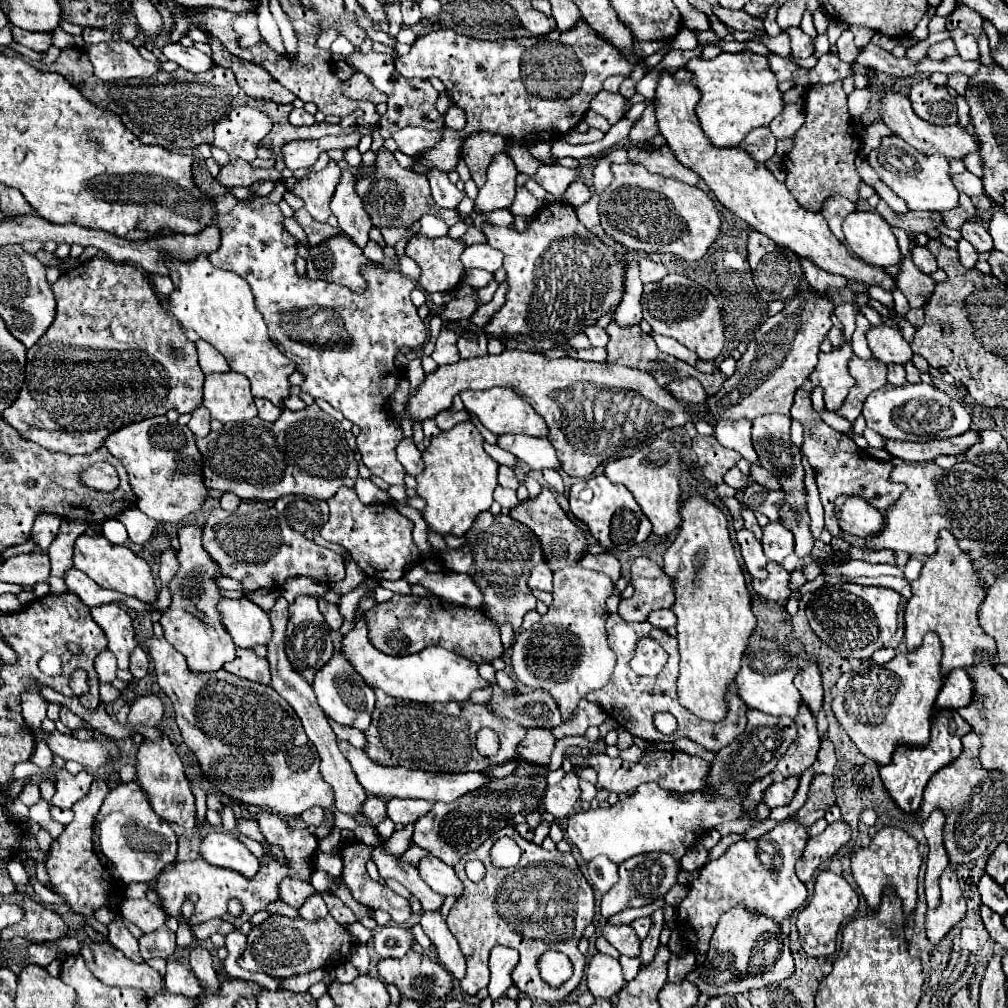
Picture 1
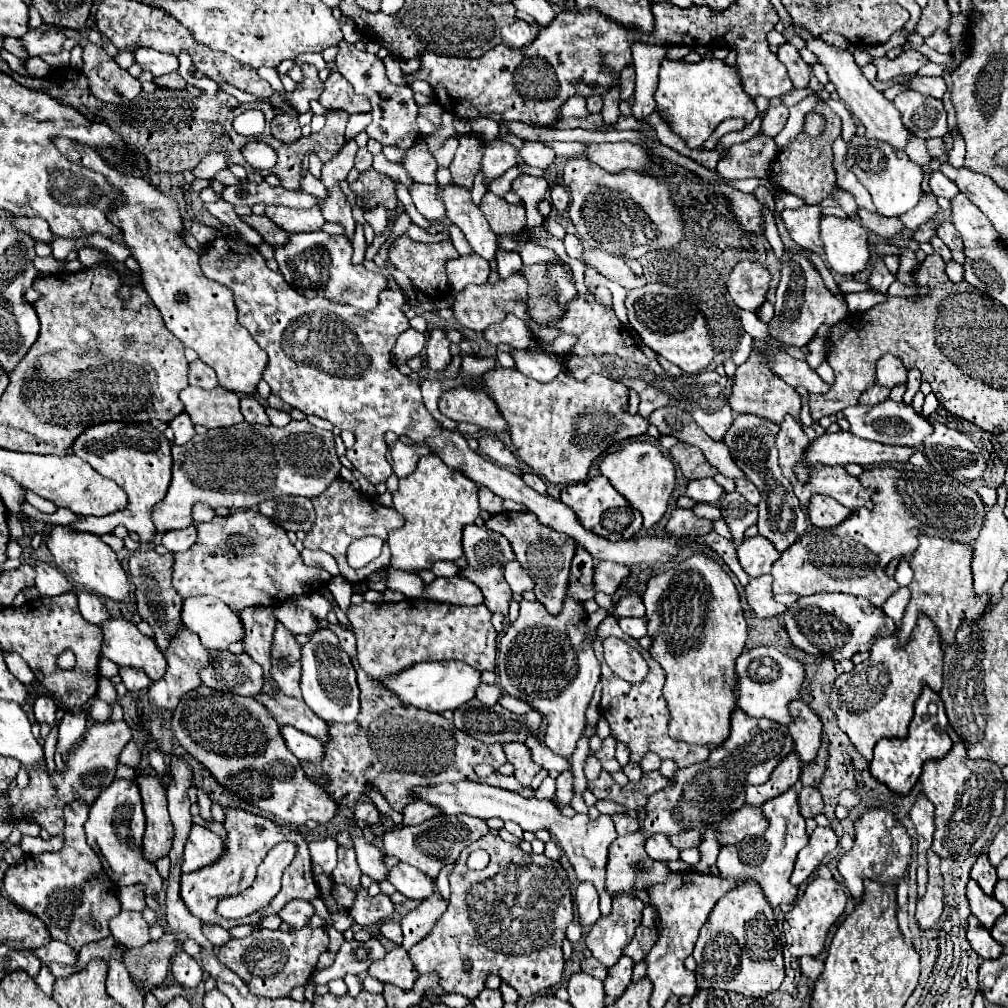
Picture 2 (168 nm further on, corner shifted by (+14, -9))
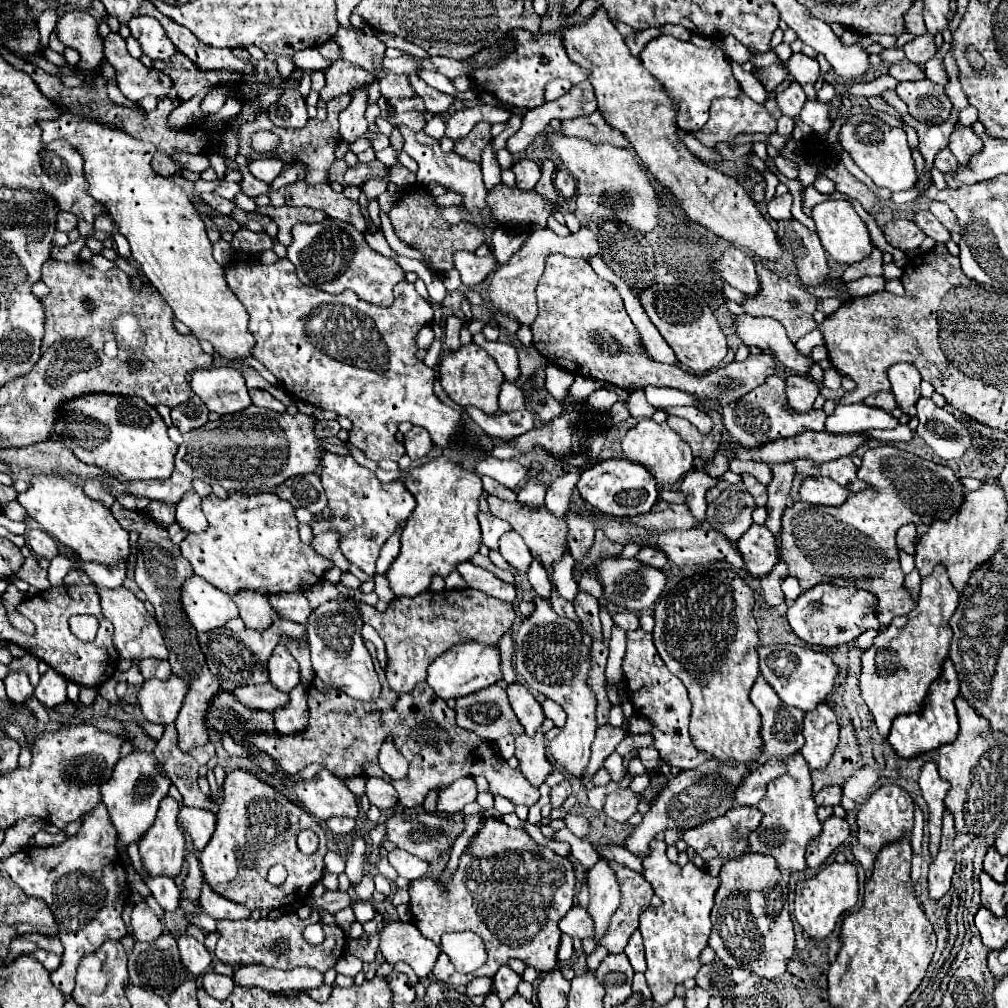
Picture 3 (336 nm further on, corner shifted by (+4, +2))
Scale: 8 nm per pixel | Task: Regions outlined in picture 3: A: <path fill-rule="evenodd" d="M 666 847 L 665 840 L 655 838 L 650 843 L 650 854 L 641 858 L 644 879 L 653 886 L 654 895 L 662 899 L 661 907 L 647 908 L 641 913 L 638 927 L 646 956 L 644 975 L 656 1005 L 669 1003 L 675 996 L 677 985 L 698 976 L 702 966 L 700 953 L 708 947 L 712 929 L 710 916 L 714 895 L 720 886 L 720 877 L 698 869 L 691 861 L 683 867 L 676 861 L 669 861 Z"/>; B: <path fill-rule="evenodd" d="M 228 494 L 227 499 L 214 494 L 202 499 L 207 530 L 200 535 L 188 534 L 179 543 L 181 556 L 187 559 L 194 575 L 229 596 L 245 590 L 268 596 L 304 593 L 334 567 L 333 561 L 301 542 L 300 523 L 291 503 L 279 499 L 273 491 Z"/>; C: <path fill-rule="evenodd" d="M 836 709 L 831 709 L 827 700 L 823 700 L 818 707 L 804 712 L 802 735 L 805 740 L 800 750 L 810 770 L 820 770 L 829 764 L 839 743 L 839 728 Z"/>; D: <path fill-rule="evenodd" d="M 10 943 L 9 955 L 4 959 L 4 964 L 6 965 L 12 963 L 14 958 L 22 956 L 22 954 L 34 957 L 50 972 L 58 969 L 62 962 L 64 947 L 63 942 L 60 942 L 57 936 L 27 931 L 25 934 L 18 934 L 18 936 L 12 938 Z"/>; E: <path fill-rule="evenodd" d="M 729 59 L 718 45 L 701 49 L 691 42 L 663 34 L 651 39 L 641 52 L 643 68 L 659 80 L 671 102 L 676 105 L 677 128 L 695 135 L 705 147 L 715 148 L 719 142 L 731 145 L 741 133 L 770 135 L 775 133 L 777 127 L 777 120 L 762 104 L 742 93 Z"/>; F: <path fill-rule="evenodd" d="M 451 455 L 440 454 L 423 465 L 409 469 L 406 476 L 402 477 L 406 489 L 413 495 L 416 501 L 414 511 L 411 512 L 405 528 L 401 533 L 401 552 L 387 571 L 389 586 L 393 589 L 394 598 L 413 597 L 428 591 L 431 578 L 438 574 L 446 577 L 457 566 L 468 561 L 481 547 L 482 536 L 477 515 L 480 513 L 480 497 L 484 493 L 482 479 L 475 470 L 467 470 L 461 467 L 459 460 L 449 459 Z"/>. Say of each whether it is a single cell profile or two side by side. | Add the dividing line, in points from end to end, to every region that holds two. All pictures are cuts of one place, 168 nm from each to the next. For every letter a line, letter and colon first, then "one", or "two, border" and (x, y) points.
A: one
B: one
C: one
D: two, border (25, 953), (35, 949), (43, 949), (61, 956)
E: two, border (742, 93), (735, 97), (716, 98), (710, 104), (708, 118), (692, 134)
F: one

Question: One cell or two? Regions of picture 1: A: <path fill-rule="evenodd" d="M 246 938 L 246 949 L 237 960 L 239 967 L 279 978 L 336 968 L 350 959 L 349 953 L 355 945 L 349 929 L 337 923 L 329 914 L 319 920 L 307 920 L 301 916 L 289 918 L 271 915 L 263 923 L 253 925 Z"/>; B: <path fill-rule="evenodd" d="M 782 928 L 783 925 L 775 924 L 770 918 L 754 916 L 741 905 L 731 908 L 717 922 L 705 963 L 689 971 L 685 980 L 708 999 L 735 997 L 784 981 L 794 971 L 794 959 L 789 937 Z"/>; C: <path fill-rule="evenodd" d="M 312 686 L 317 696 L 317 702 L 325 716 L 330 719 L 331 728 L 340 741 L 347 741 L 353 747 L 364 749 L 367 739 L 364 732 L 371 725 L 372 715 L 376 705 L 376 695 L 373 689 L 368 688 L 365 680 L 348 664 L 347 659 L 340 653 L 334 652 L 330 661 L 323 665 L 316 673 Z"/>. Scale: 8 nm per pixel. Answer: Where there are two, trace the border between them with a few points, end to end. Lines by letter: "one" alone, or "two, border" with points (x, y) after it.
A: one
B: one
C: two, border (330, 720), (332, 719), (345, 726), (358, 728), (363, 732)

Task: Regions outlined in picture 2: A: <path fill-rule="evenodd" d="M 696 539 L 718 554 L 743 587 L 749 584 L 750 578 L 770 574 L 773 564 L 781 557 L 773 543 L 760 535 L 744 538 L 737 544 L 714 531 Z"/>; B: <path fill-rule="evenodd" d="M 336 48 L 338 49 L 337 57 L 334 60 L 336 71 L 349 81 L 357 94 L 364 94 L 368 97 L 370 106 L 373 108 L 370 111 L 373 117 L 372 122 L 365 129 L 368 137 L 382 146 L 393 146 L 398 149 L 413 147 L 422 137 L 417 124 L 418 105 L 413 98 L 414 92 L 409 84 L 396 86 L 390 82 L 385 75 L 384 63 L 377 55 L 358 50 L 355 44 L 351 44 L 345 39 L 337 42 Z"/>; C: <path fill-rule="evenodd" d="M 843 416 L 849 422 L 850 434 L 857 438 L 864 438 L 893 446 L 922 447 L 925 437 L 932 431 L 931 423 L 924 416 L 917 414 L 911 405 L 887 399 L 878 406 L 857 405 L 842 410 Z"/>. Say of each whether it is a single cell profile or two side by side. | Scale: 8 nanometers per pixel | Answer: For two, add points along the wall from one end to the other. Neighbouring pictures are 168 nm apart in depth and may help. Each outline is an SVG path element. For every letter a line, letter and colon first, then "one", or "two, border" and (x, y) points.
A: two, border (736, 544), (735, 552), (738, 562), (750, 577)
B: one
C: one

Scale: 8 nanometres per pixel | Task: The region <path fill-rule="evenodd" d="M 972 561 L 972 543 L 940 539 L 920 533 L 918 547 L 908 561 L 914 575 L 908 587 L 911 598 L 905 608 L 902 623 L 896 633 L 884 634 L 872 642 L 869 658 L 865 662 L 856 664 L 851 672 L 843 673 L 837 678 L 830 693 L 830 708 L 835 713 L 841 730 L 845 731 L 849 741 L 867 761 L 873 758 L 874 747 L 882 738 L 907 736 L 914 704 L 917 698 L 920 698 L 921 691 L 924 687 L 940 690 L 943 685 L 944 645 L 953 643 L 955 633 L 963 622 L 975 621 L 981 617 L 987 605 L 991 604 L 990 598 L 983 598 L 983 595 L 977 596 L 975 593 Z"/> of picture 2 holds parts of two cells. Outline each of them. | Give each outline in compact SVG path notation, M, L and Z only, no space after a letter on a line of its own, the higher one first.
M920 533L918 547L908 561L914 575L908 587L911 591L911 598L905 608L902 623L896 631L901 643L909 639L917 618L922 613L925 613L935 623L942 645L953 643L955 633L963 622L975 621L981 617L982 612L991 603L990 598L983 598L983 595L977 596L975 593L972 561L972 543L940 539Z
M925 613L917 618L905 643L893 633L872 642L869 658L851 672L837 678L830 693L830 708L841 730L845 731L861 756L870 761L874 747L882 738L905 738L914 713L914 704L924 687L940 690L944 645L935 623Z

